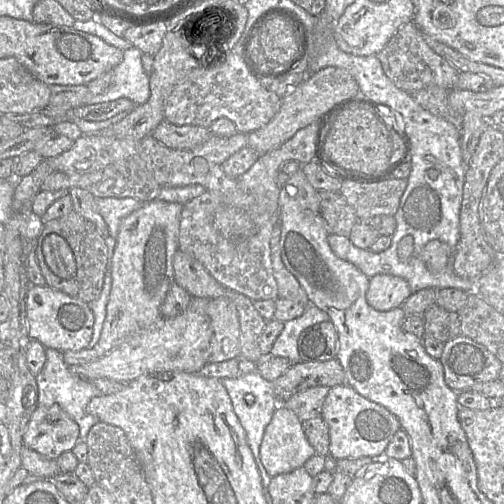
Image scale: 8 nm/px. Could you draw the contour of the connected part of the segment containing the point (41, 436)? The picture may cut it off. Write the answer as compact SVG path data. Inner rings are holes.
M58 404L37 407L22 437L23 446L56 460L79 441L79 425Z

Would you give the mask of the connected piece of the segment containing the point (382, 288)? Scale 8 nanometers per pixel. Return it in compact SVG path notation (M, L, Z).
M376 274L369 278L366 301L377 311L401 307L411 294L406 280L389 274Z

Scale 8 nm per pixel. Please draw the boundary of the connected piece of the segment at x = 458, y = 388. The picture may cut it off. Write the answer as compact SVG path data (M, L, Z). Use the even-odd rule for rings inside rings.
M461 335L444 343L438 360L443 367L446 385L457 393L470 391L471 387L478 383L498 380L503 366L483 345Z

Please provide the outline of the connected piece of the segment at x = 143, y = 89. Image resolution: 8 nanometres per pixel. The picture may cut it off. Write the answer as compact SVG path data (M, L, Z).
M131 47L123 51L122 61L112 69L112 82L108 90L92 95L86 84L48 85L51 94L71 91L84 97L84 105L101 104L126 98L136 105L147 102L150 97L149 75L142 67L142 52Z

